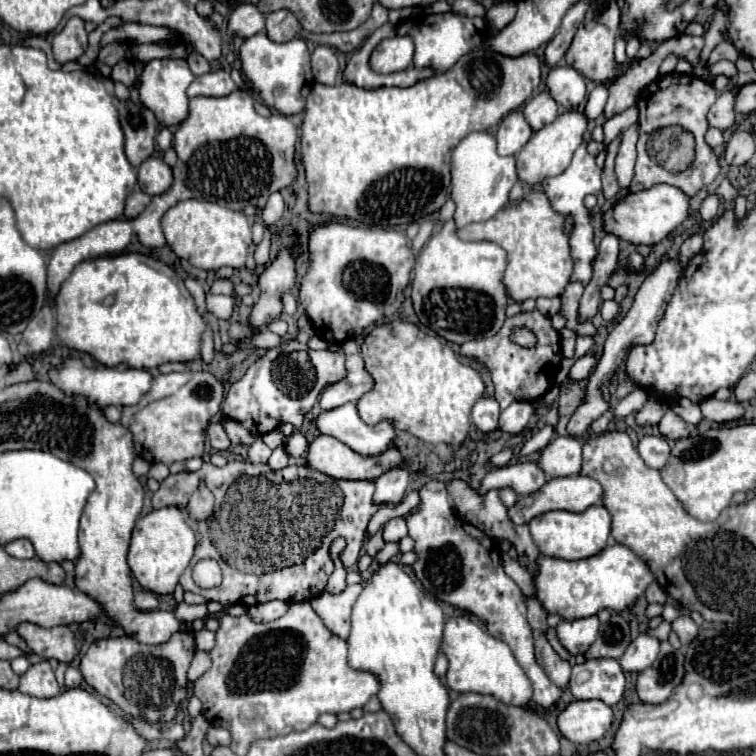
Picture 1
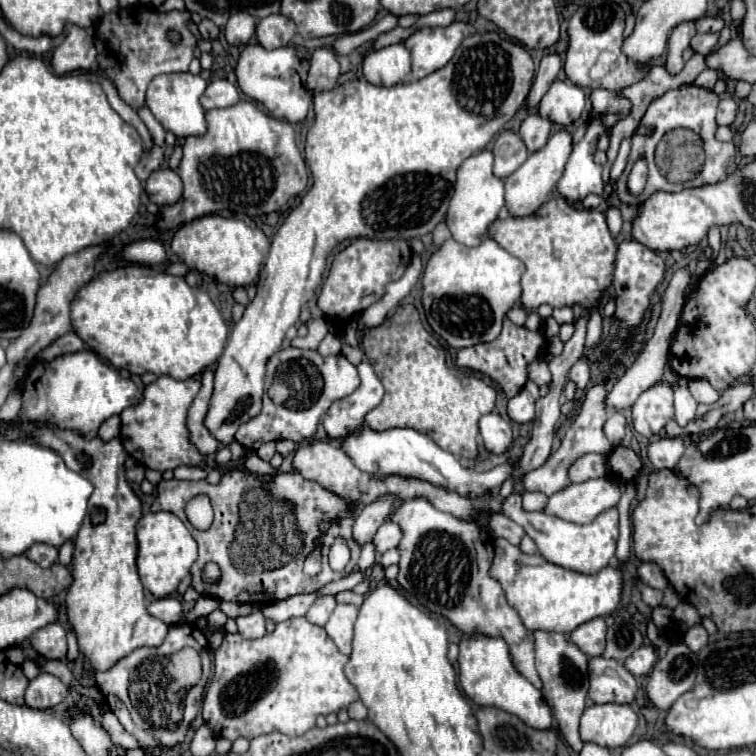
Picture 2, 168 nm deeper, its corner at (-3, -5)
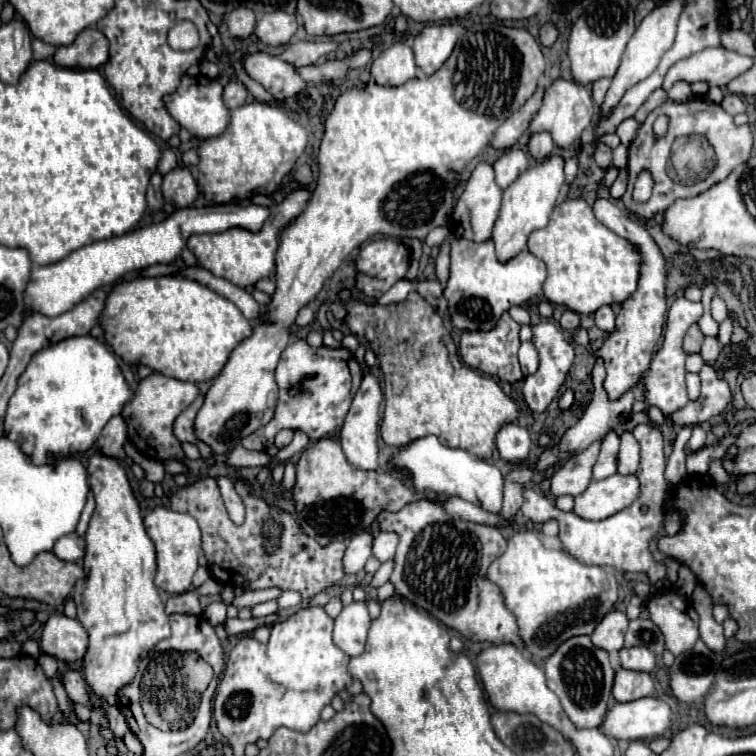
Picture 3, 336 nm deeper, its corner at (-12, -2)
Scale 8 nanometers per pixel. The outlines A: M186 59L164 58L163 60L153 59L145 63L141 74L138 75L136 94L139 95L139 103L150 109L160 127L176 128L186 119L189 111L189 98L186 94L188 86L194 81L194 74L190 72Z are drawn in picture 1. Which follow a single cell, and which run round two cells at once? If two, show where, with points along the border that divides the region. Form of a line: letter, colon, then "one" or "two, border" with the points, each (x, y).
A: one

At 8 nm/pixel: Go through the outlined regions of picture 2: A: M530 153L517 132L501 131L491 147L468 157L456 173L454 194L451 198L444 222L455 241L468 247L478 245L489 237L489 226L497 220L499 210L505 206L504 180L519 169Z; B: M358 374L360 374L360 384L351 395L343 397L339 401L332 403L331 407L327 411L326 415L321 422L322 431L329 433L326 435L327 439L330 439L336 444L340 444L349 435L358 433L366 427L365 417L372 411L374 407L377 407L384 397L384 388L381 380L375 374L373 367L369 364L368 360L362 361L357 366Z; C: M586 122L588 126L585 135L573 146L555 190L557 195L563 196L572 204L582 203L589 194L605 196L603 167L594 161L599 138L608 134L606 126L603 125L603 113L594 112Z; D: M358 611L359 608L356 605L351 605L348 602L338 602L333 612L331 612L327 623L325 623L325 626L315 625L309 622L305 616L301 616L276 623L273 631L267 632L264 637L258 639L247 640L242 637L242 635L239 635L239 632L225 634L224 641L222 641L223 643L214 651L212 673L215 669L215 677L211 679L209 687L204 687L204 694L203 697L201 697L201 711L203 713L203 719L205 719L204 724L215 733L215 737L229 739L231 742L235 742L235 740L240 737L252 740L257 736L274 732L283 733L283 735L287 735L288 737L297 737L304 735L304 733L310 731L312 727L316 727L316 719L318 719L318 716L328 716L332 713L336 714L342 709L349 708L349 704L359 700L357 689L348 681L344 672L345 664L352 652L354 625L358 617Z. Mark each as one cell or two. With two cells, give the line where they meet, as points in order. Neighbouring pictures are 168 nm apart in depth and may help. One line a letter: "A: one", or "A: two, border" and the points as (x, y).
A: two, border (489, 148), (493, 158), (492, 171), (503, 180)
B: one
C: one
D: two, border (324, 626), (323, 628), (327, 636), (336, 648), (348, 656)

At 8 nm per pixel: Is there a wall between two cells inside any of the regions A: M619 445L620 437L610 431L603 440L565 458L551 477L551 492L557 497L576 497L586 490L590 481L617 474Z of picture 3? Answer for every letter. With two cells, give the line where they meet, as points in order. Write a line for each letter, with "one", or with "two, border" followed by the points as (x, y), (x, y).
A: two, border (602, 440), (597, 458), (592, 465), (591, 477), (593, 480)

